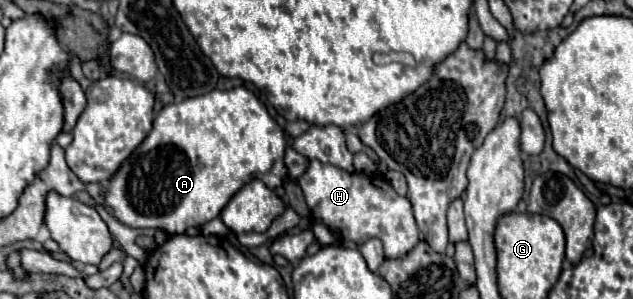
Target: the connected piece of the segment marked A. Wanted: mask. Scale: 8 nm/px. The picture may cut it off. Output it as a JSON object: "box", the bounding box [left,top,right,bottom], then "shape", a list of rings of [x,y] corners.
{"box":[104,87,288,235],"shape":[[[236,87],[236,89],[230,89],[230,91],[210,91],[206,95],[200,95],[200,97],[190,97],[190,99],[184,99],[180,103],[172,103],[172,105],[166,105],[154,119],[154,127],[152,131],[148,133],[148,137],[142,141],[142,145],[136,149],[136,153],[132,153],[132,157],[128,157],[128,161],[120,167],[120,171],[116,173],[116,177],[108,183],[106,187],[106,193],[104,193],[104,199],[106,199],[106,205],[112,209],[112,215],[122,223],[122,225],[128,225],[132,229],[158,229],[162,227],[164,231],[168,231],[170,235],[176,235],[176,233],[184,233],[188,227],[202,227],[204,223],[216,219],[220,215],[220,211],[226,207],[226,203],[250,181],[254,179],[260,179],[264,181],[270,189],[276,189],[284,183],[284,179],[288,177],[288,169],[284,165],[284,151],[288,147],[288,135],[286,131],[268,115],[268,109],[266,105],[252,93],[248,91],[246,87]]]}

